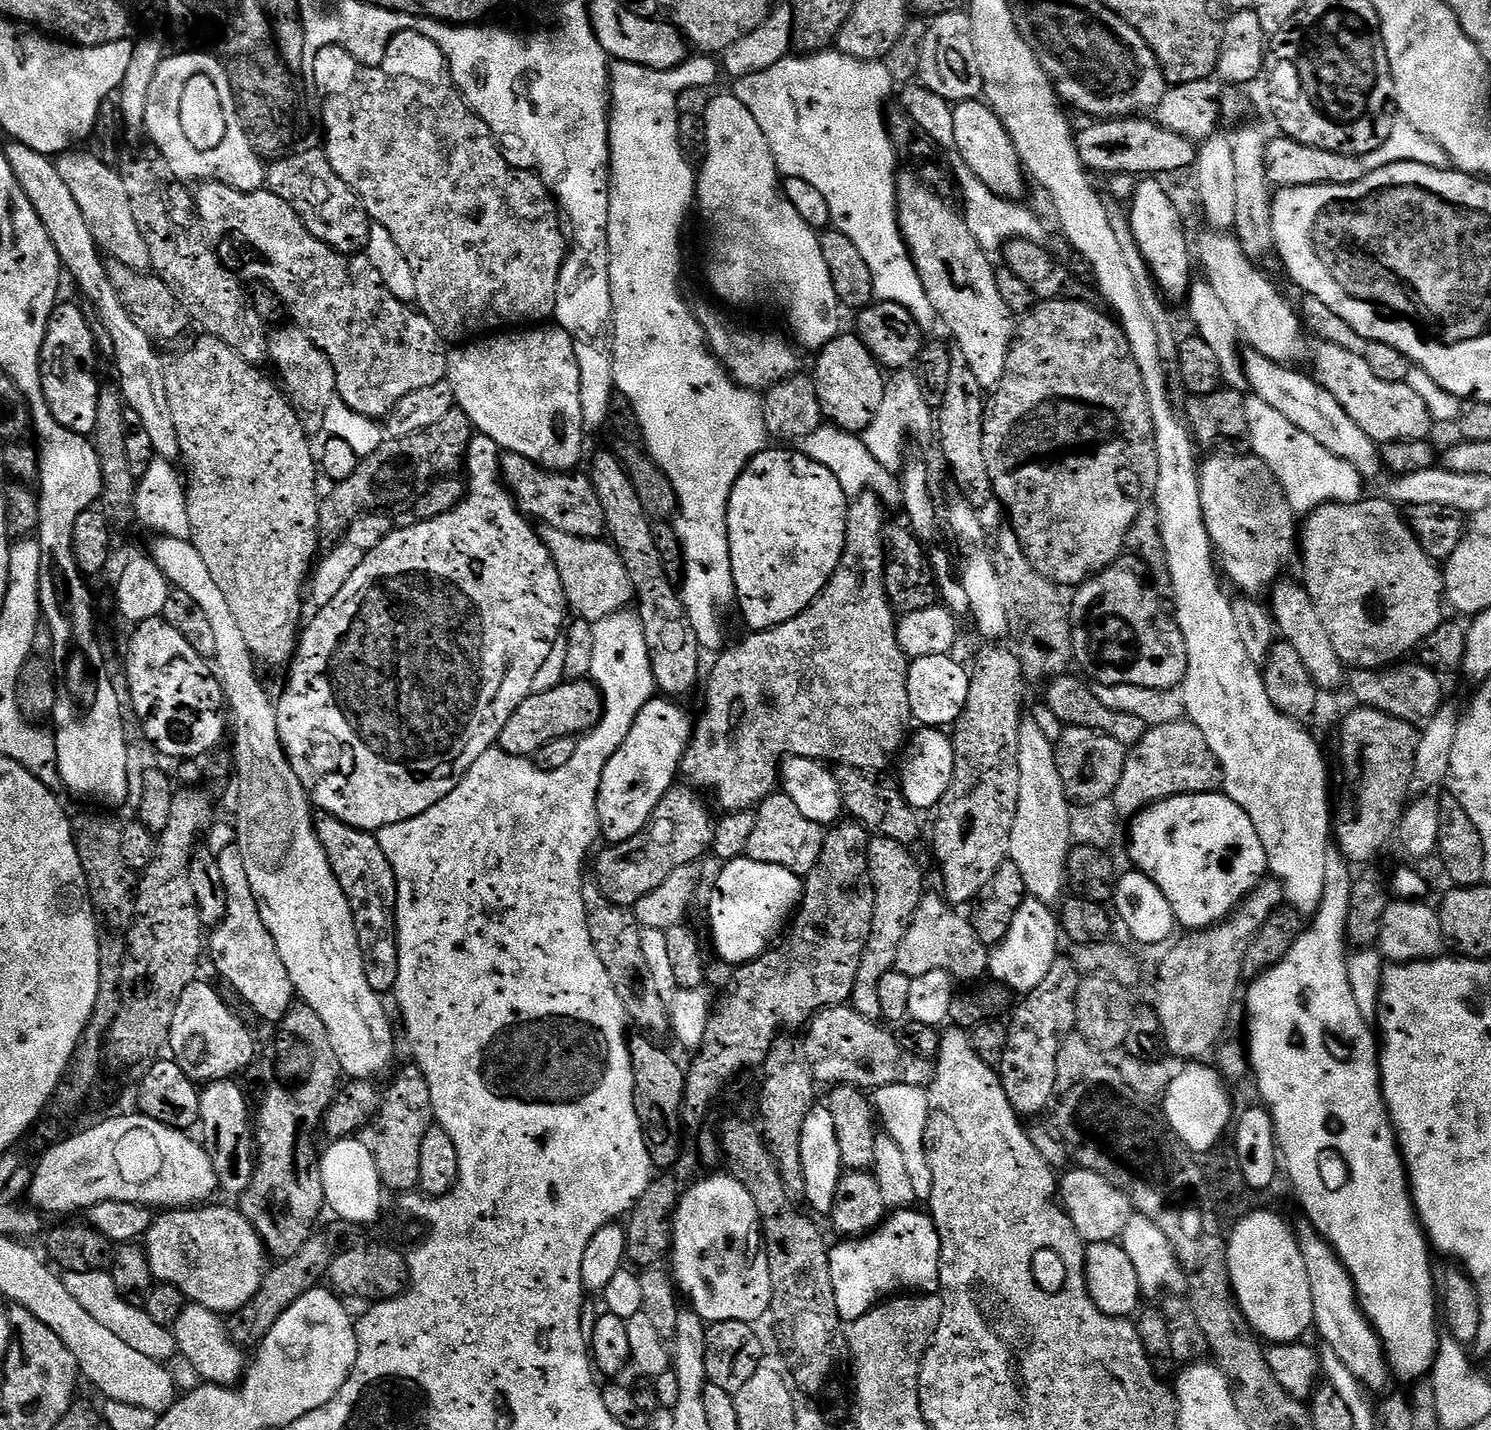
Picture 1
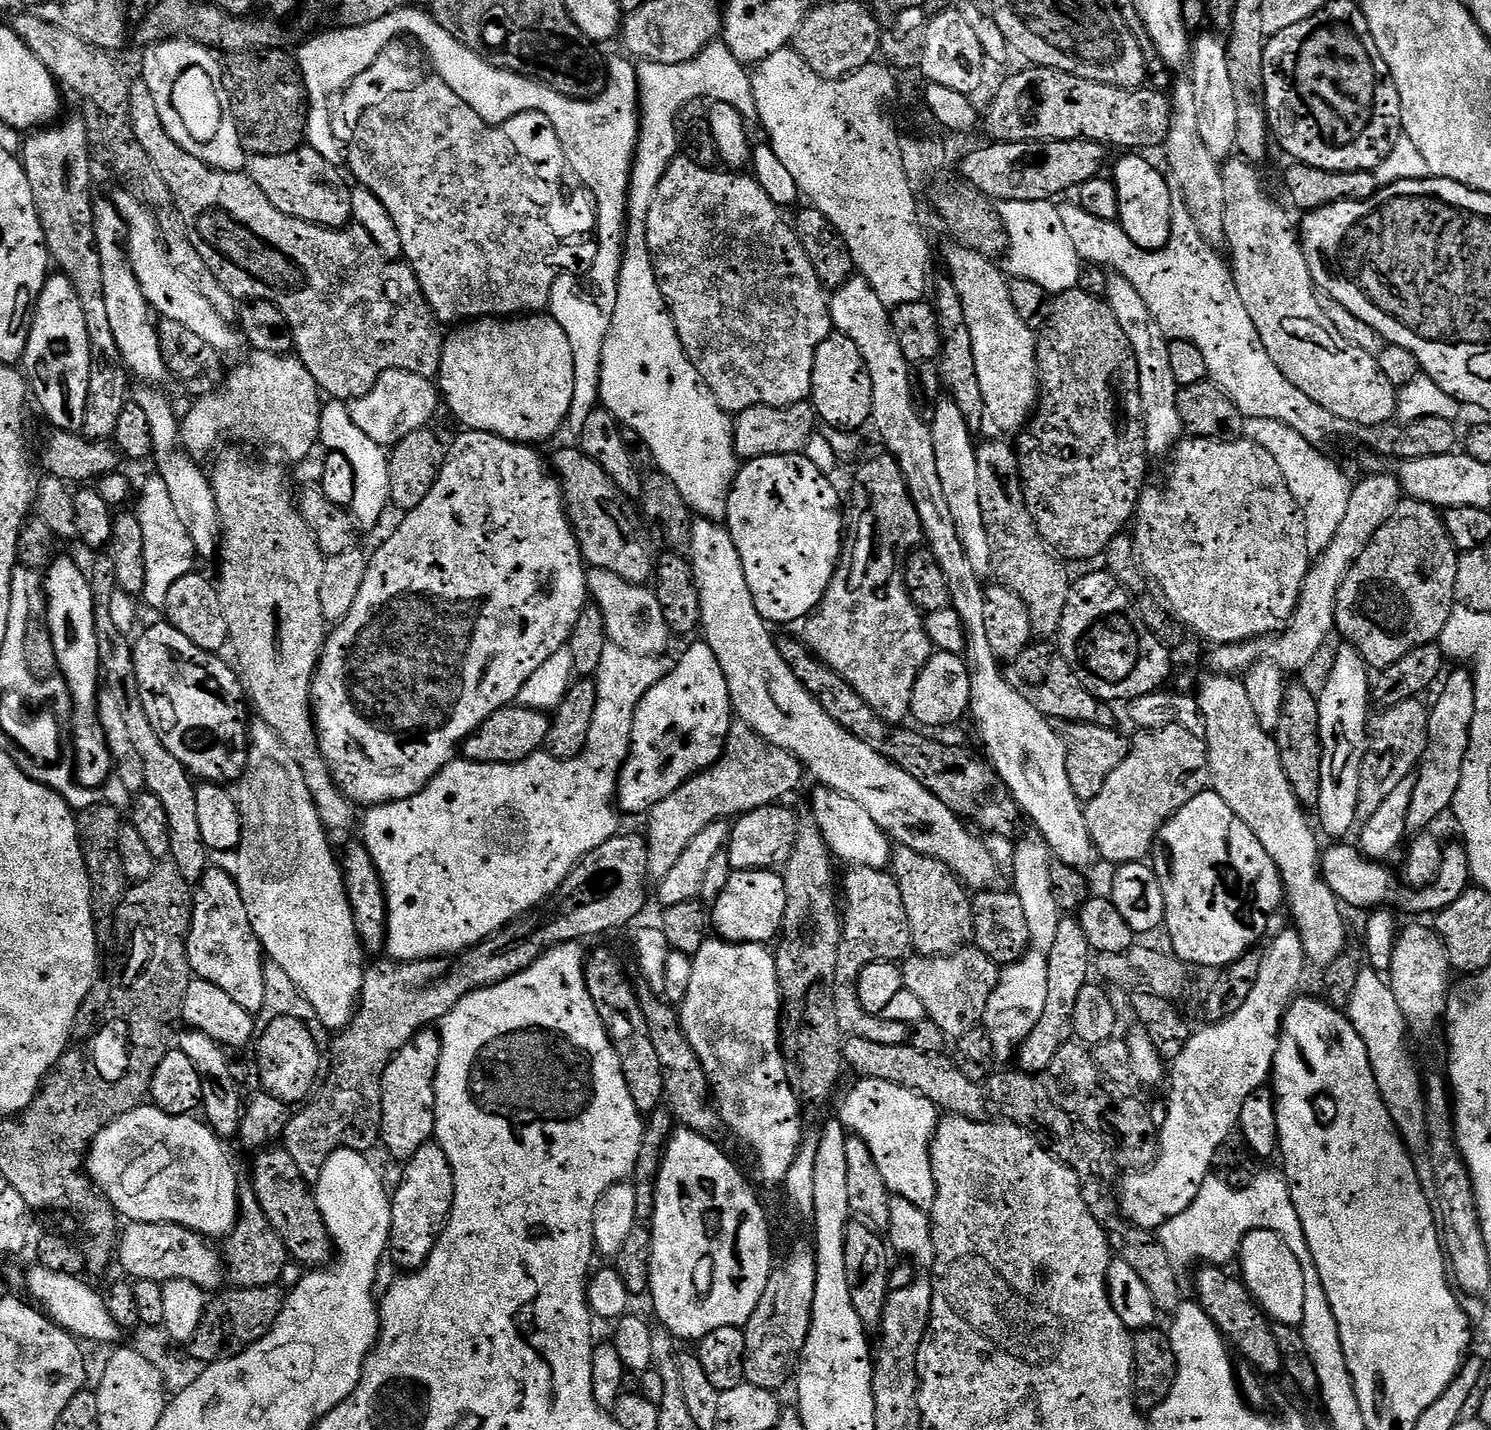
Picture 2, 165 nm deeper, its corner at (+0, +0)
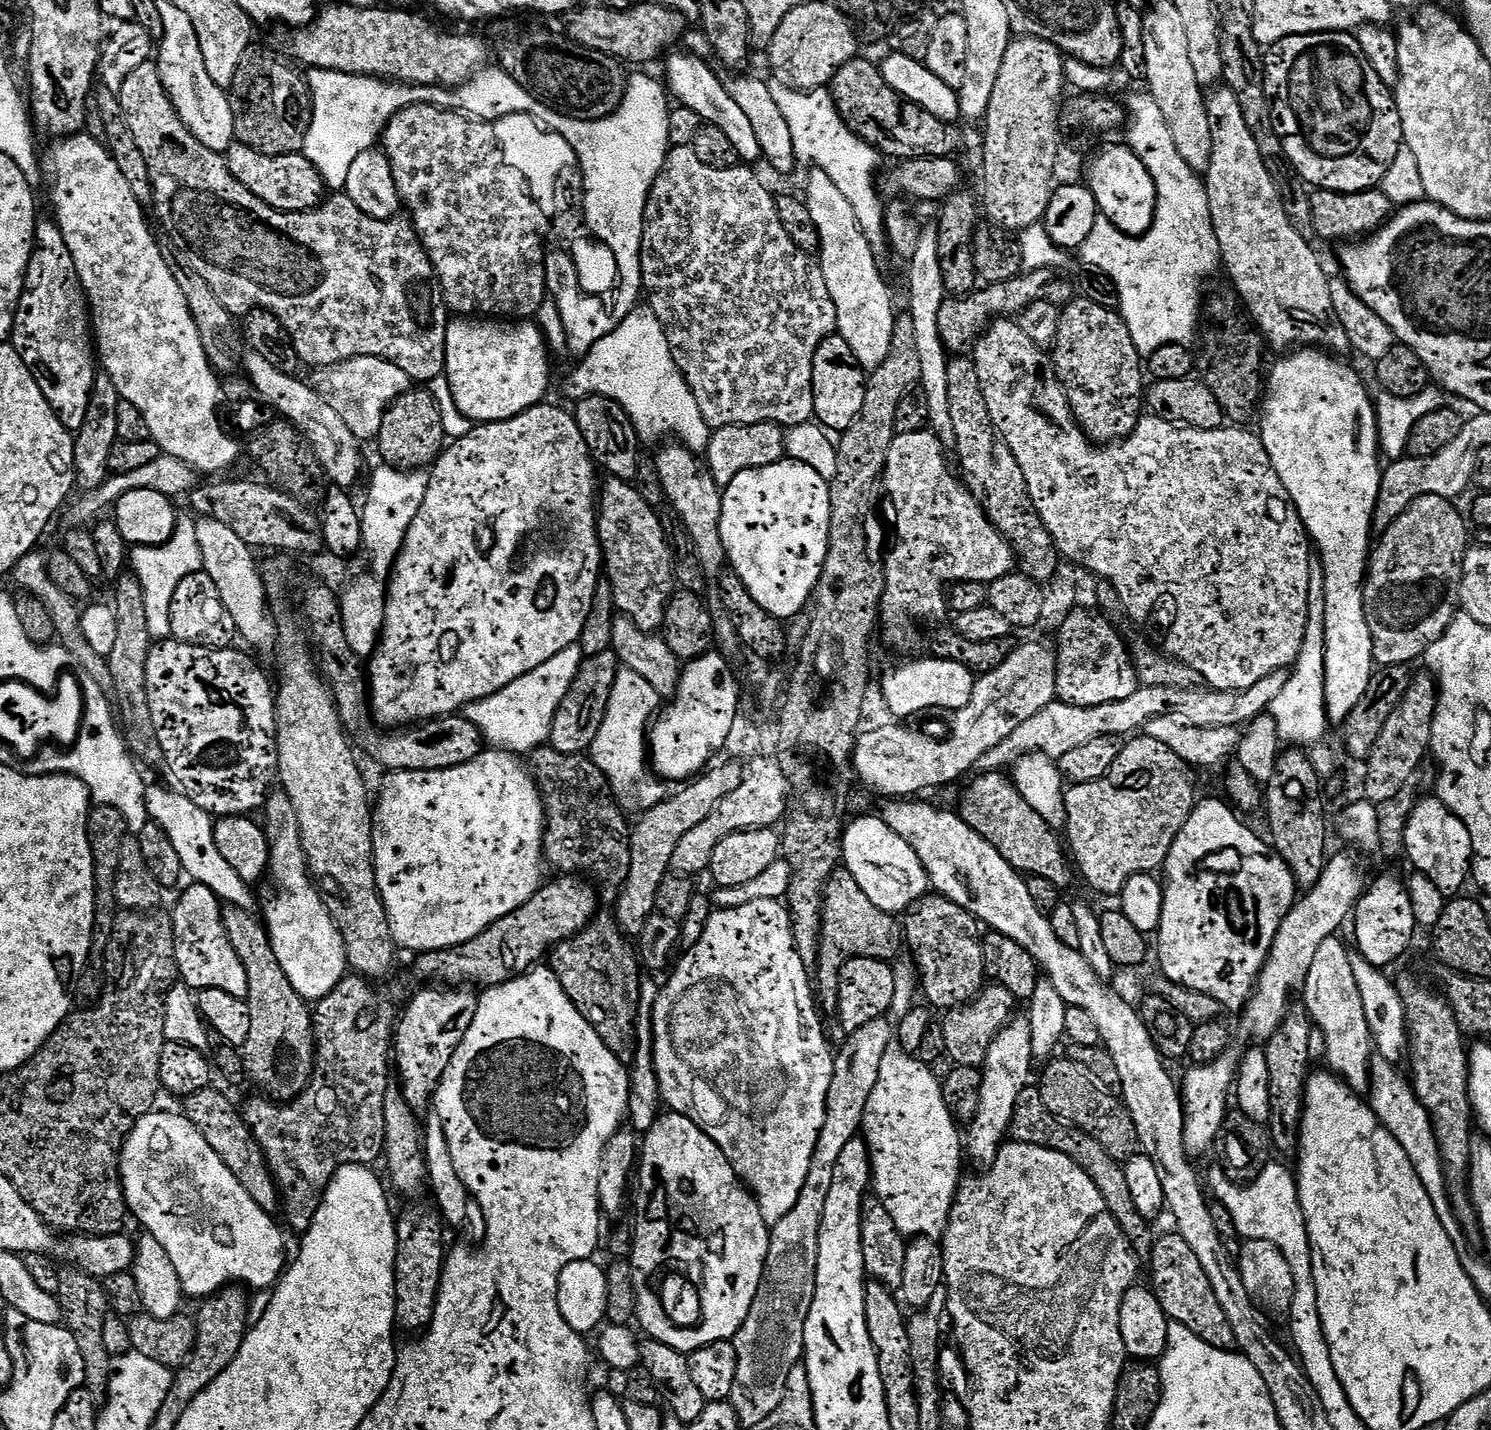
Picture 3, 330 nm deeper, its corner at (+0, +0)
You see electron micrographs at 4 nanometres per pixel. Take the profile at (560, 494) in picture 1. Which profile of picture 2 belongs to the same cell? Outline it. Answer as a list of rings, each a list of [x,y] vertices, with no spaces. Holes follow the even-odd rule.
[[[579,446],[558,449],[552,460],[550,456],[550,467],[564,491],[564,508],[576,531],[585,565],[610,570],[631,584],[647,585],[654,576],[654,555],[648,545],[649,529],[640,528],[641,509],[614,486],[614,478]]]

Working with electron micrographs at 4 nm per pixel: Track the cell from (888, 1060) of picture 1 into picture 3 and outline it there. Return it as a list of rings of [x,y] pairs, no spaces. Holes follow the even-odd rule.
[[[1029,1086],[1022,1090],[1022,1094],[1018,1098],[1018,1106],[1014,1106],[1010,1136],[1018,1144],[1033,1144],[1066,1154],[1066,1158],[1070,1158],[1070,1162],[1074,1162],[1083,1172],[1090,1174],[1090,1178],[1098,1186],[1102,1198],[1106,1198],[1106,1206],[1110,1210],[1110,1214],[1117,1220],[1120,1229],[1132,1243],[1136,1255],[1141,1258],[1151,1257],[1154,1232],[1148,1229],[1143,1214],[1136,1209],[1136,1196],[1132,1193],[1132,1184],[1128,1181],[1127,1174],[1124,1173],[1125,1165],[1119,1160],[1110,1158],[1110,1154],[1106,1154],[1106,1150],[1102,1150],[1102,1142],[1090,1138],[1090,1134],[1086,1134],[1080,1128],[1075,1128],[1073,1124],[1065,1124],[1057,1116],[1050,1114],[1050,1110],[1046,1110],[1046,1102],[1042,1102],[1039,1087]]]

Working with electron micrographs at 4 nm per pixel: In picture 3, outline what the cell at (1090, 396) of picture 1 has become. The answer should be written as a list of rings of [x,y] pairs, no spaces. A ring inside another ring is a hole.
[[[1083,298],[1069,299],[1063,305],[1060,314],[1058,338],[1051,349],[1050,359],[1052,367],[1056,370],[1056,377],[1060,379],[1060,384],[1064,387],[1068,404],[1076,415],[1076,423],[1080,425],[1089,440],[1115,442],[1123,440],[1136,429],[1136,424],[1142,415],[1146,376],[1142,371],[1141,354],[1134,346],[1134,338],[1130,338],[1130,330],[1120,317],[1119,311],[1098,306],[1098,302],[1090,302]]]

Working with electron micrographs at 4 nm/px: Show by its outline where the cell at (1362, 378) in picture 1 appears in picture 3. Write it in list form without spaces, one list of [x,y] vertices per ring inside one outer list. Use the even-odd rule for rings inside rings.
[[[1226,86],[1217,87],[1212,93],[1206,100],[1212,149],[1210,166],[1203,173],[1202,179],[1210,202],[1214,234],[1218,234],[1222,268],[1223,271],[1228,271],[1228,276],[1236,287],[1235,295],[1242,301],[1251,323],[1271,347],[1273,344],[1276,348],[1284,348],[1283,350],[1296,350],[1307,346],[1329,354],[1348,352],[1350,345],[1346,330],[1334,312],[1329,273],[1324,273],[1324,264],[1320,261],[1319,254],[1308,245],[1311,244],[1309,237],[1298,234],[1290,218],[1286,218],[1278,186],[1274,186],[1274,178],[1270,178],[1270,170],[1266,170],[1266,162],[1262,162],[1262,154],[1258,154],[1258,142],[1254,142],[1254,134],[1250,134],[1250,126],[1246,126],[1246,117],[1242,115],[1242,106],[1238,106],[1238,98],[1234,98]]]

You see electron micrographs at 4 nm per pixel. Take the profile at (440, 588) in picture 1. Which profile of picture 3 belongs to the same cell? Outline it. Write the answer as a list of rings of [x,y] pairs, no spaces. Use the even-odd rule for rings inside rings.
[[[551,402],[535,404],[530,410],[526,410],[509,420],[499,420],[493,424],[476,424],[472,431],[465,434],[461,440],[452,440],[445,447],[435,464],[431,465],[428,489],[426,490],[426,498],[422,502],[422,510],[418,510],[414,522],[410,522],[410,530],[406,534],[404,545],[396,559],[396,565],[392,568],[392,575],[387,581],[388,601],[386,602],[384,629],[380,635],[376,651],[372,653],[366,664],[366,684],[370,689],[370,711],[375,723],[381,729],[404,730],[409,726],[422,724],[425,720],[437,720],[440,716],[459,713],[461,710],[467,709],[469,704],[478,702],[482,698],[490,698],[490,694],[498,694],[498,690],[510,686],[510,682],[522,678],[522,674],[530,674],[530,670],[538,670],[538,666],[542,666],[542,662],[550,662],[550,658],[554,658],[554,654],[562,654],[562,650],[566,650],[570,645],[579,641],[582,626],[586,626],[586,618],[590,614],[596,590],[602,584],[602,553],[600,551],[600,529],[598,527],[598,480],[596,484],[596,472],[598,473],[598,465],[588,452],[586,438],[582,438],[582,430],[578,430],[575,415],[569,409],[567,412],[564,408],[555,408]]]

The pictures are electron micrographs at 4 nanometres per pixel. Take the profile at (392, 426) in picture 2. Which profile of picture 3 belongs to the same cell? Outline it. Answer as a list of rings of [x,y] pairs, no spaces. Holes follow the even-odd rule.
[[[369,356],[350,358],[341,364],[331,364],[325,368],[315,369],[311,374],[313,376],[310,376],[310,383],[316,389],[316,393],[322,398],[326,398],[326,402],[330,402],[331,408],[342,417],[342,422],[346,422],[346,426],[350,426],[350,434],[354,434],[356,439],[361,442],[375,441],[379,437],[382,430],[382,418],[388,413],[388,408],[410,388],[406,370],[398,370],[398,366],[394,366],[394,362],[386,362],[382,358],[370,358]]]

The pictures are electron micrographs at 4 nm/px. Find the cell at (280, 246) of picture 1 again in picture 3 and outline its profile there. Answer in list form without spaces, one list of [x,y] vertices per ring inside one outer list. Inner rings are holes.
[[[149,62],[137,66],[130,73],[130,78],[126,78],[126,82],[122,82],[122,90],[118,95],[128,132],[134,138],[134,142],[138,142],[138,150],[142,150],[142,158],[146,160],[146,166],[150,172],[153,201],[156,206],[170,208],[175,226],[169,228],[169,238],[177,239],[176,248],[180,251],[177,253],[182,254],[188,265],[194,270],[198,270],[198,274],[202,274],[202,278],[206,278],[206,282],[210,282],[210,290],[214,290],[218,302],[222,302],[222,306],[226,306],[226,310],[230,310],[233,317],[243,317],[245,314],[253,312],[255,308],[264,308],[266,311],[272,312],[282,322],[292,348],[298,353],[301,361],[305,365],[312,364],[313,369],[325,368],[331,364],[341,364],[350,358],[369,356],[370,358],[382,358],[386,362],[394,362],[394,366],[398,366],[398,370],[406,370],[409,381],[412,382],[424,382],[420,380],[431,382],[444,376],[446,330],[450,319],[450,309],[444,303],[444,294],[440,290],[439,282],[436,281],[436,271],[422,246],[420,235],[417,234],[416,227],[412,225],[412,221],[407,215],[397,214],[389,220],[370,218],[370,214],[362,214],[362,210],[358,210],[358,206],[354,206],[354,202],[346,194],[329,195],[324,203],[305,212],[274,210],[270,206],[266,206],[266,202],[262,202],[254,194],[250,194],[250,190],[246,190],[246,186],[242,186],[242,182],[238,182],[238,178],[234,178],[234,174],[230,174],[228,161],[221,153],[202,146],[202,142],[198,142],[194,138],[194,134],[190,134],[190,130],[178,118],[178,114],[162,86],[160,69],[155,63]]]

